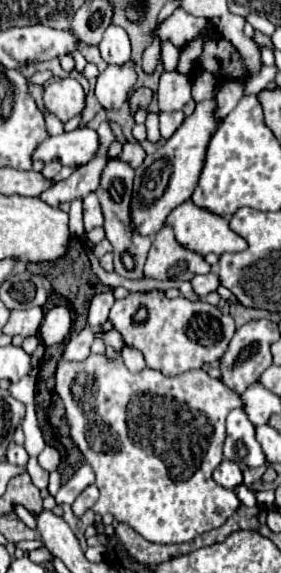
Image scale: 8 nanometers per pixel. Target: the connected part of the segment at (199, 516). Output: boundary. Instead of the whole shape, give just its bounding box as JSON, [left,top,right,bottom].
[59,354,243,544]

